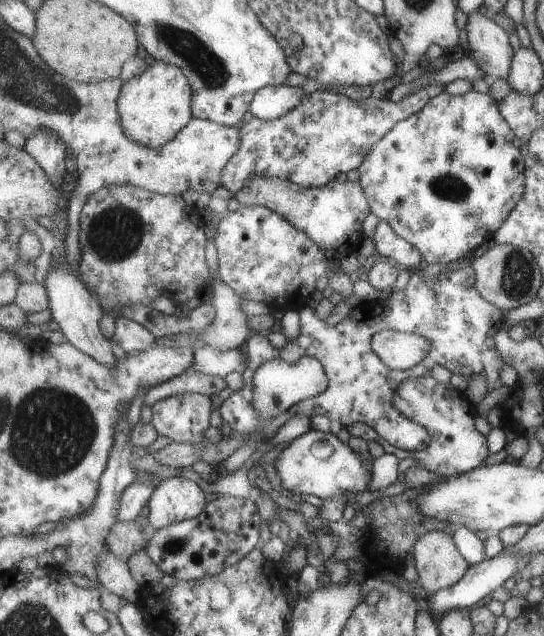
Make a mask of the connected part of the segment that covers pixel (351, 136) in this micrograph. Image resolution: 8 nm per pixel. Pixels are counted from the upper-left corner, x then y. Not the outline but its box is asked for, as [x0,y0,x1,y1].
[222,85,445,193]

